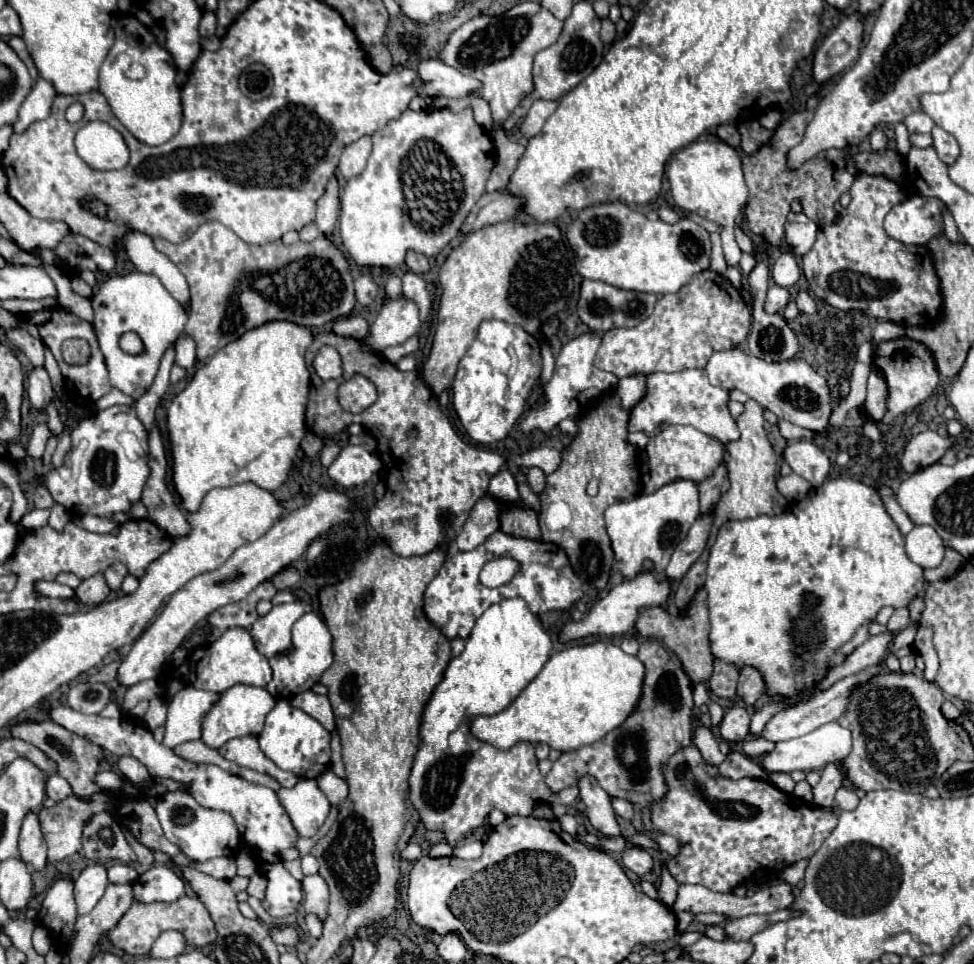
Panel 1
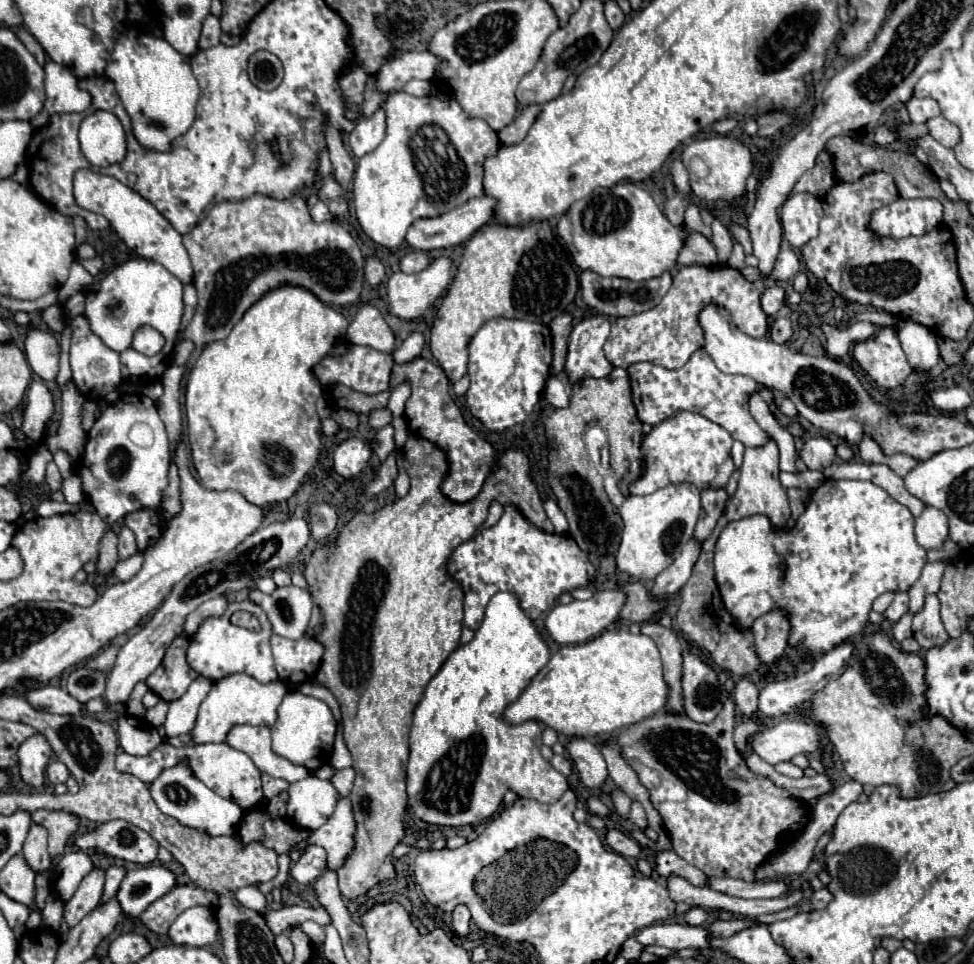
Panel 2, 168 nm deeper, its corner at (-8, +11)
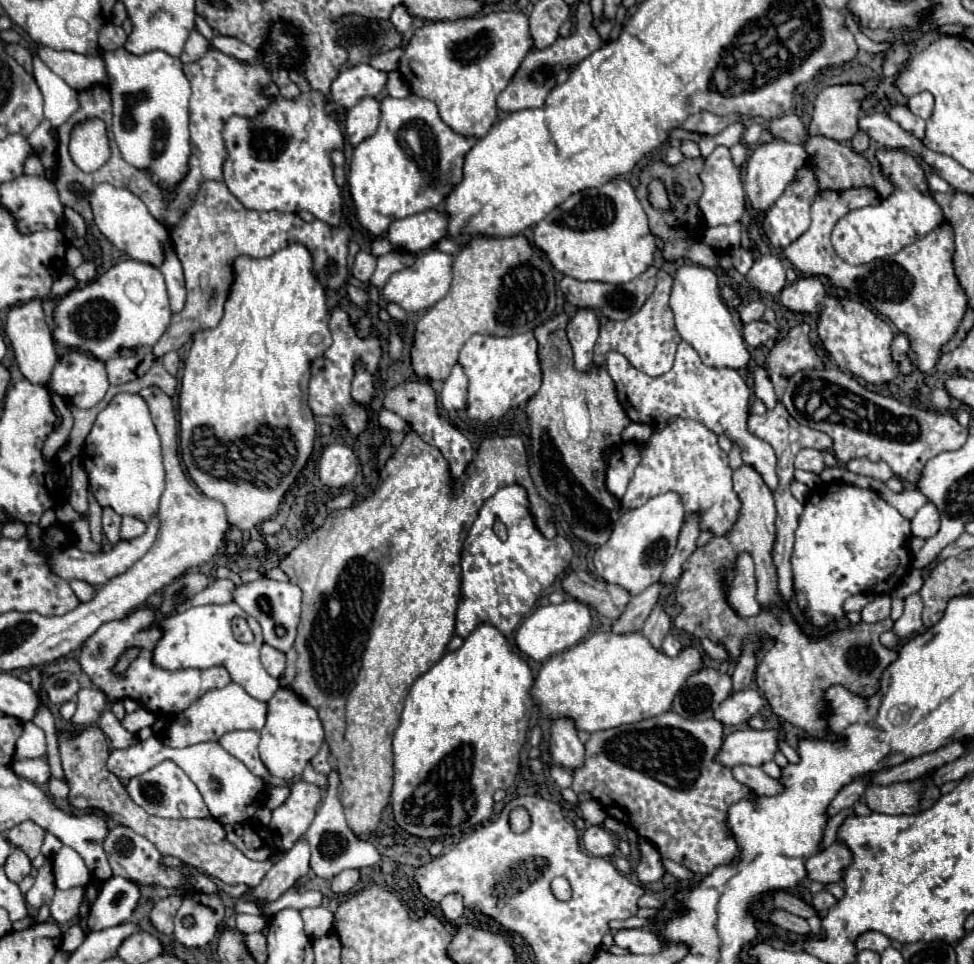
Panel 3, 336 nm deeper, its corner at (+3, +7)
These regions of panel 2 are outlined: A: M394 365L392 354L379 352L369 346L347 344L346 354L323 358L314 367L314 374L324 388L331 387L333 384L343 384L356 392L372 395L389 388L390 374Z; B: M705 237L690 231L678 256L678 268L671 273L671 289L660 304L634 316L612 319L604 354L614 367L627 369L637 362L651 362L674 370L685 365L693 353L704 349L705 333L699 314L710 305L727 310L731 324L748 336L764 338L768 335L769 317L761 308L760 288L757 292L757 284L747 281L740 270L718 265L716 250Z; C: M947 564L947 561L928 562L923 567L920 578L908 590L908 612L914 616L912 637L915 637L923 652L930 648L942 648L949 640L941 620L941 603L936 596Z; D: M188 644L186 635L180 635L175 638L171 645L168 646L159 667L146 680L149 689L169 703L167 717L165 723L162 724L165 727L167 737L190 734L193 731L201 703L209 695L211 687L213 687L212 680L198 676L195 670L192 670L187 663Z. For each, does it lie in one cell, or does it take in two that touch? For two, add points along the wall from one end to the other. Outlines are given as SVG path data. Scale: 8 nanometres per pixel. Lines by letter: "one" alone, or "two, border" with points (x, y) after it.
A: one
B: two, border (716, 264), (697, 264), (679, 265)
C: two, border (935, 595), (933, 593), (927, 595), (924, 598), (922, 608), (914, 616)
D: two, border (198, 676), (179, 697), (169, 703)

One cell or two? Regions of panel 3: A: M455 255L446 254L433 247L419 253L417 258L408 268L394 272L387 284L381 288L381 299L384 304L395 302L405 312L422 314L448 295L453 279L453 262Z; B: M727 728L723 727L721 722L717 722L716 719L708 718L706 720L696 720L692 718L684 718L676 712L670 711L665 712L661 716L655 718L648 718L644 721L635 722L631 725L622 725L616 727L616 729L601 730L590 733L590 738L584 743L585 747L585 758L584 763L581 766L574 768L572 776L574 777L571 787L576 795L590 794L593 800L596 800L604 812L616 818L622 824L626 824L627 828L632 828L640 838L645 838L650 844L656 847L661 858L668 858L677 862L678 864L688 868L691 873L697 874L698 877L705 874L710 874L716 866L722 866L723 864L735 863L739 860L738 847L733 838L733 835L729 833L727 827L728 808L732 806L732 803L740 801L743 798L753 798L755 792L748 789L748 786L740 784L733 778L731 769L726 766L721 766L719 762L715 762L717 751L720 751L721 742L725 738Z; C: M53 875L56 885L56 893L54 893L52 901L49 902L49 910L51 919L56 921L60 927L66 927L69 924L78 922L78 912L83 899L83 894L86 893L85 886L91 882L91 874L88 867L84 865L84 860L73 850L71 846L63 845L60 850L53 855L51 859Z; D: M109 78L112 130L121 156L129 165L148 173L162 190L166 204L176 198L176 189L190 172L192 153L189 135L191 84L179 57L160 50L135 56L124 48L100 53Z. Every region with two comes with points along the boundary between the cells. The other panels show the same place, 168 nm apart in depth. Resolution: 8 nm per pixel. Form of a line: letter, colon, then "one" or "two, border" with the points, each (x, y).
A: one
B: one
C: two, border (84, 887), (75, 885), (65, 889), (56, 889)
D: one

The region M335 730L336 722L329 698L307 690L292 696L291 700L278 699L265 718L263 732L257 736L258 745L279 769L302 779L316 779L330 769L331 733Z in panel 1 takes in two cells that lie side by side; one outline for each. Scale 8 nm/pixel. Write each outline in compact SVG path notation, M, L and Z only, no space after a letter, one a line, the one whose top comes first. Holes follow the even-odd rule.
M307 690L292 696L288 702L293 707L299 708L301 711L305 711L307 715L317 719L330 733L336 730L333 708L326 695L318 695L312 690Z
M278 699L275 707L265 718L264 729L258 736L258 745L264 755L279 769L302 779L316 779L330 769L332 749L331 733L317 719L295 708L288 700Z

